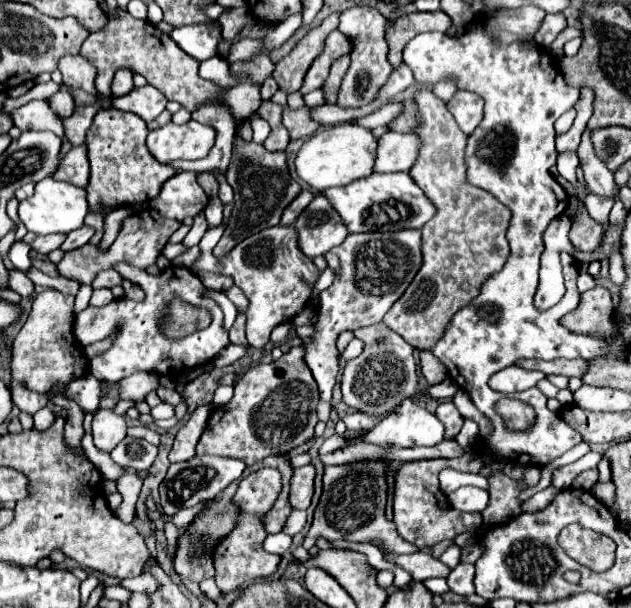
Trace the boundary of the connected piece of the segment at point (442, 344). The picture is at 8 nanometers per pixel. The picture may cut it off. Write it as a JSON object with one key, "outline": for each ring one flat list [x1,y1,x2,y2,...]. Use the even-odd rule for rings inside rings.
{"outline":[[475,16,475,20,457,38,449,38,439,32,419,34,403,50,403,60,413,70,419,84,435,86,439,80,449,78,459,90,475,92,485,100,485,118,467,140,467,180,473,186,491,192,513,212,511,226,507,230,511,254,503,270,491,276,481,286,481,294,451,318,445,336,431,350,445,362,447,374,471,394,479,412,491,420,493,432,481,444,483,450,493,450,505,460,523,466,535,466,547,464,577,446,583,440,581,434,547,408,547,396,543,396,539,388,513,394,513,398,529,404,537,412,535,428,522,432,508,431,503,418,493,410,495,402,505,396,489,386,489,378,521,358,593,360,597,356,607,356,615,344,611,344,607,336,583,336,561,326,561,318,567,312,573,312,579,304,579,272,575,266,577,262,569,254,559,256,567,288,565,296,549,310,539,310,533,304,533,296,539,286,539,258,545,250,543,232,547,224,561,216,567,208,565,190,549,174,549,166,557,160,553,124,563,112,575,108,581,90,563,80,553,56,545,52,545,48,525,46,525,42,519,40,499,44,491,34,487,34,483,20,485,16]]}

